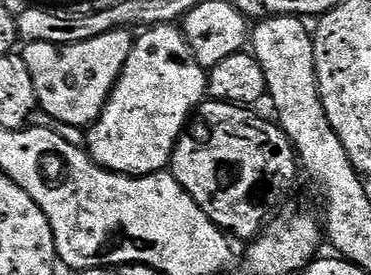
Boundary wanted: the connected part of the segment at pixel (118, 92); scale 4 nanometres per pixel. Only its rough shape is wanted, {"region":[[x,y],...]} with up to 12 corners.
{"region":[[178,25],[134,39],[85,149],[114,174],[166,171],[208,97]]}

